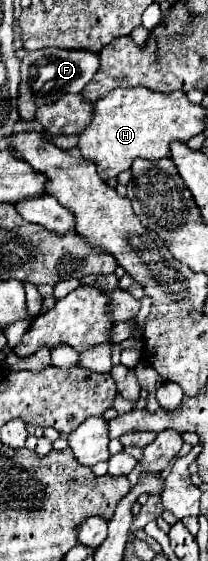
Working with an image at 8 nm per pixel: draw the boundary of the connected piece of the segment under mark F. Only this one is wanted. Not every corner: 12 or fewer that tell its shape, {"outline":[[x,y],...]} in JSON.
{"outline":[[18,49],[24,121],[80,93],[100,67],[88,49]]}

